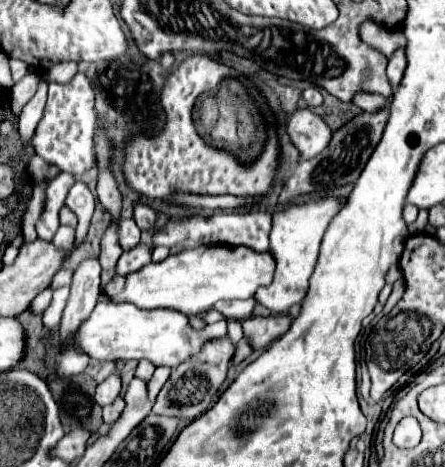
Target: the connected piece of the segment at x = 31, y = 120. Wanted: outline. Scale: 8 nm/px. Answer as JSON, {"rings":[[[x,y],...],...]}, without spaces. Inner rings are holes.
{"rings":[[[43,80],[35,96],[21,110],[21,116],[19,116],[19,134],[21,134],[23,142],[29,142],[31,140],[31,136],[35,132],[35,126],[37,126],[37,122],[43,116],[43,108],[45,108],[47,101],[47,92],[48,83]]]}

